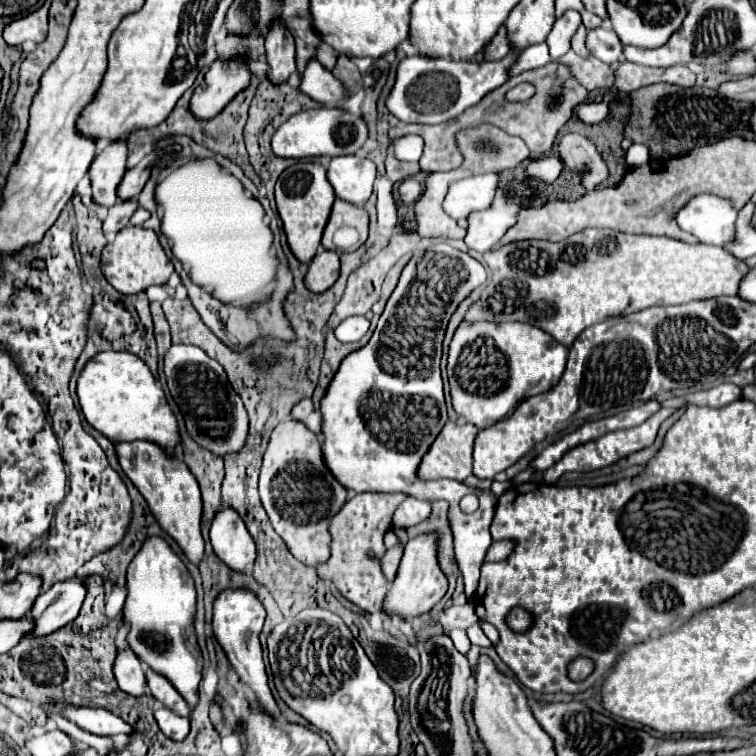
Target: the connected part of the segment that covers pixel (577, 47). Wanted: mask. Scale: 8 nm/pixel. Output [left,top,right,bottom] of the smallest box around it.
[571,24,587,54]

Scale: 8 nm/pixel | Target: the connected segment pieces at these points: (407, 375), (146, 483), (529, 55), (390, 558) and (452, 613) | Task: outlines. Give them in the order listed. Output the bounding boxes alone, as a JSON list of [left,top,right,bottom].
[[321,242,495,512],[115,440,205,564],[513,42,551,76],[381,530,407,584],[439,604,479,631]]

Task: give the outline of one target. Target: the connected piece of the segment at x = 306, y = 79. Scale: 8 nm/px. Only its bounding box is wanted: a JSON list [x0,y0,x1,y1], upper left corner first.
[299,58,345,106]

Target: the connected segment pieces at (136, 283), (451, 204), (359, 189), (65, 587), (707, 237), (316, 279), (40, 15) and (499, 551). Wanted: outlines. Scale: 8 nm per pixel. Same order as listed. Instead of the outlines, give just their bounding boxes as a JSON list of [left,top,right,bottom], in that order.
[[101,226,173,294],[443,174,497,220],[327,154,375,206],[27,580,85,636],[677,194,737,246],[305,248,339,292],[3,4,47,46],[485,540,515,562]]

